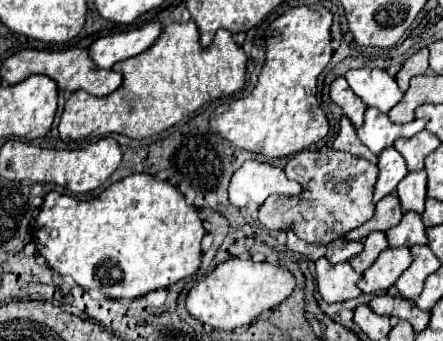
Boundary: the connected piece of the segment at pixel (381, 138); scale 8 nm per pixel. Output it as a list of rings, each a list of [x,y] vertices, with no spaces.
[[[369,108],[365,112],[365,124],[357,130],[359,140],[373,152],[381,154],[383,148],[391,146],[397,138],[411,138],[425,128],[425,118],[415,118],[407,124],[395,124],[389,120],[387,114],[379,112],[377,108]]]

